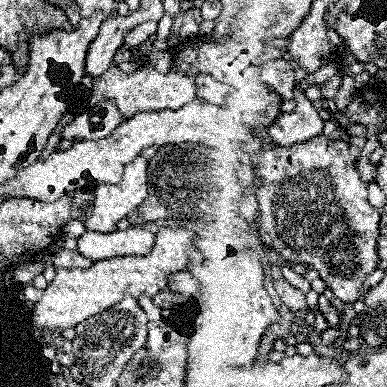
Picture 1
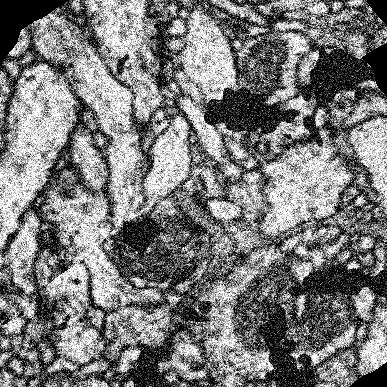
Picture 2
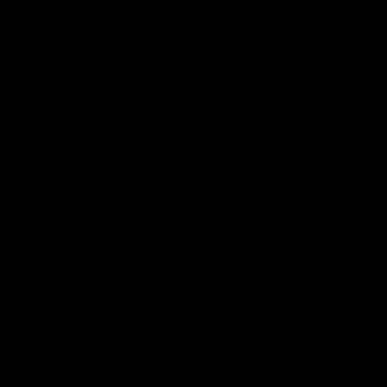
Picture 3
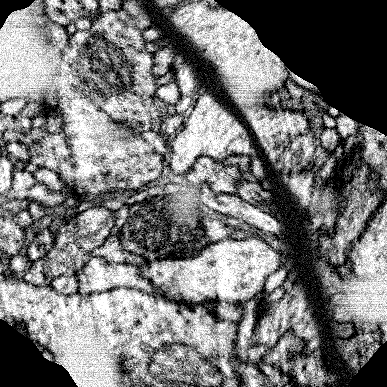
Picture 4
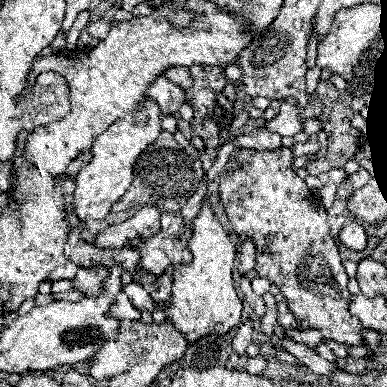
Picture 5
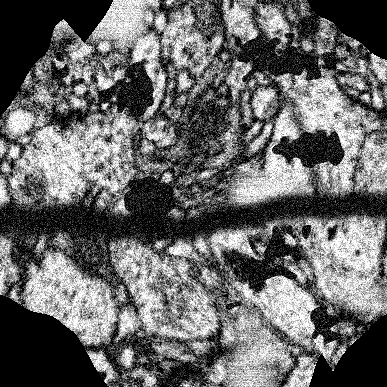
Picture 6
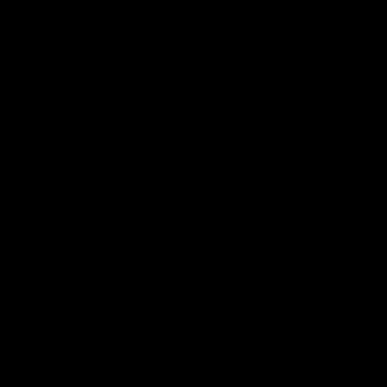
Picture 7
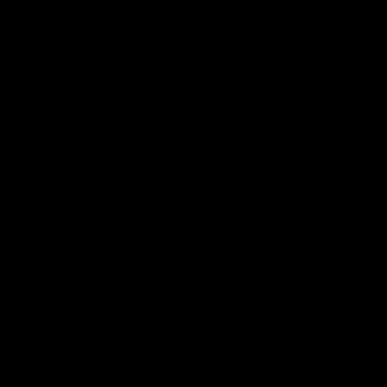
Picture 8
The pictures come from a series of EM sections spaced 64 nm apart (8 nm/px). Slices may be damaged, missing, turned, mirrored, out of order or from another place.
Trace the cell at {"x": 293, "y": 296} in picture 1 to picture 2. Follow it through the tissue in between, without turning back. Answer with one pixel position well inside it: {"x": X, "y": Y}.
{"x": 311, "y": 236}

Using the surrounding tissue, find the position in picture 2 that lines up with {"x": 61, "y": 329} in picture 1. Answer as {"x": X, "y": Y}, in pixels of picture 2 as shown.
{"x": 227, "y": 37}

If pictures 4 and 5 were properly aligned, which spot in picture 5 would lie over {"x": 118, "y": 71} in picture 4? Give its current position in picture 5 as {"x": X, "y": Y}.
{"x": 303, "y": 280}

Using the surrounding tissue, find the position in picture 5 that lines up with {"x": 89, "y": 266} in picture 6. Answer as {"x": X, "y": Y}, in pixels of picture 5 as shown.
{"x": 200, "y": 363}

